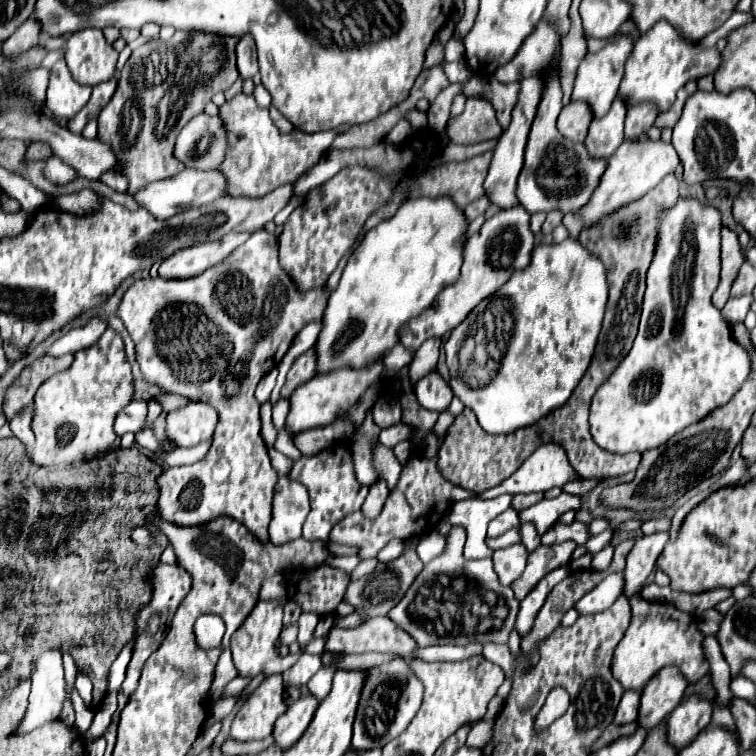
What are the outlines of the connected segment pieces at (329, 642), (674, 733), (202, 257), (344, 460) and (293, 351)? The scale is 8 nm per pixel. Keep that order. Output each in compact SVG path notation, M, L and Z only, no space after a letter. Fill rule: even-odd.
M388 616L370 618L358 628L332 626L326 638L324 650L342 654L364 654L364 652L394 652L410 660L418 648L414 638L396 626Z
M690 694L672 710L672 714L666 720L668 740L674 748L680 750L686 744L690 744L692 738L696 738L710 724L710 720L712 702L698 694Z
M250 232L228 234L216 242L204 242L204 244L178 250L176 254L162 260L158 274L164 278L192 278L196 274L202 274L204 270L222 262L230 252L234 252L248 238Z
M346 442L332 446L332 450L322 450L314 456L302 456L300 460L294 462L290 478L302 482L310 496L310 514L304 522L306 540L328 540L332 526L340 522L340 518L360 510L368 494L368 486L360 486L354 478L352 452Z
M312 322L312 324L304 326L304 328L300 330L300 334L294 338L290 350L286 352L286 356L282 358L282 362L277 366L278 376L276 385L270 396L272 405L277 403L280 399L281 388L286 382L286 372L290 370L292 362L294 362L300 354L304 354L306 350L310 350L310 348L316 344L316 334L320 334L320 322Z

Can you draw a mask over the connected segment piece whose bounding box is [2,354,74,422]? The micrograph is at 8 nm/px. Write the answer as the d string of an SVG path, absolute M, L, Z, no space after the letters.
M66 354L62 358L40 356L34 362L30 362L20 372L20 376L10 384L10 388L4 394L2 412L4 412L6 420L10 422L16 414L20 414L20 410L28 408L32 404L32 398L34 398L36 390L40 388L40 384L44 384L56 372L66 370L72 362L74 362L74 356L72 354Z

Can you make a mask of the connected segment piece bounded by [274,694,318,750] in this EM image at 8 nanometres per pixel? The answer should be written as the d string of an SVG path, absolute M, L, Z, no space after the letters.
M312 694L300 698L292 706L288 706L288 710L276 720L276 726L274 726L276 746L280 746L282 750L292 746L308 728L316 708L318 708L318 698Z

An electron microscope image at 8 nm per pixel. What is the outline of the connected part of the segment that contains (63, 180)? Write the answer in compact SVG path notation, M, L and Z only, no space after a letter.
M52 156L44 164L44 178L48 182L52 182L52 184L66 186L66 184L70 184L70 182L74 182L78 178L78 172L72 166L64 164L60 158Z

